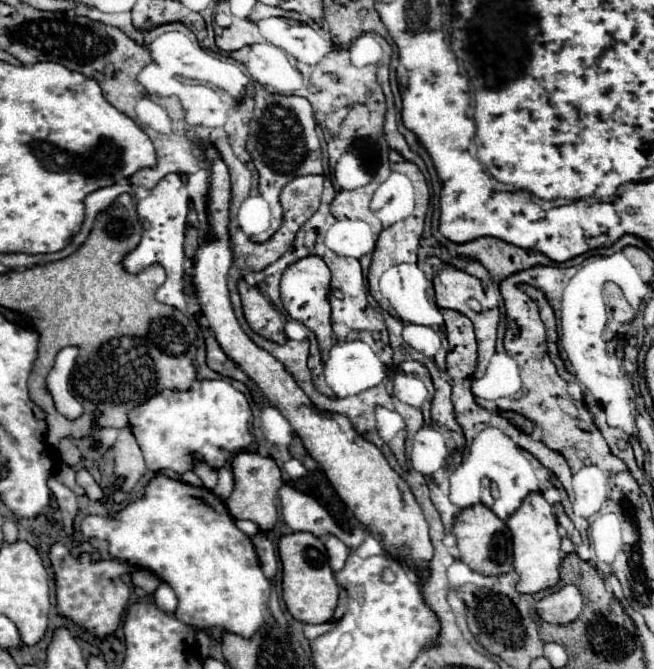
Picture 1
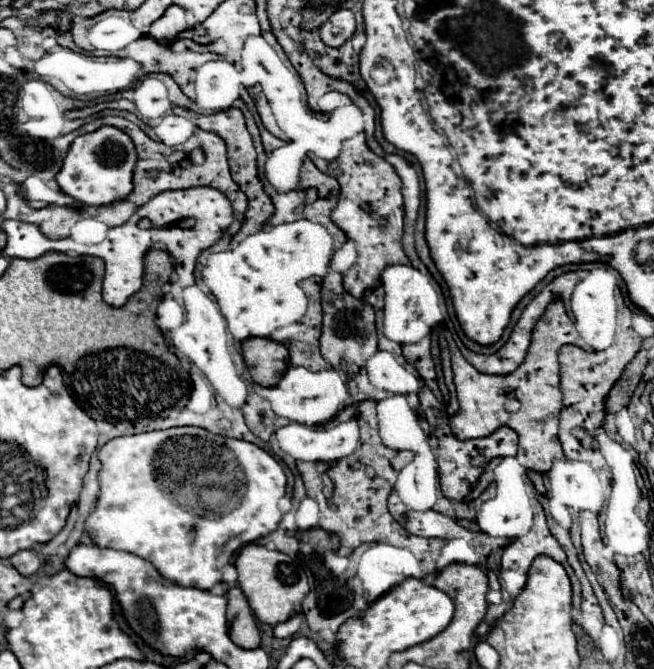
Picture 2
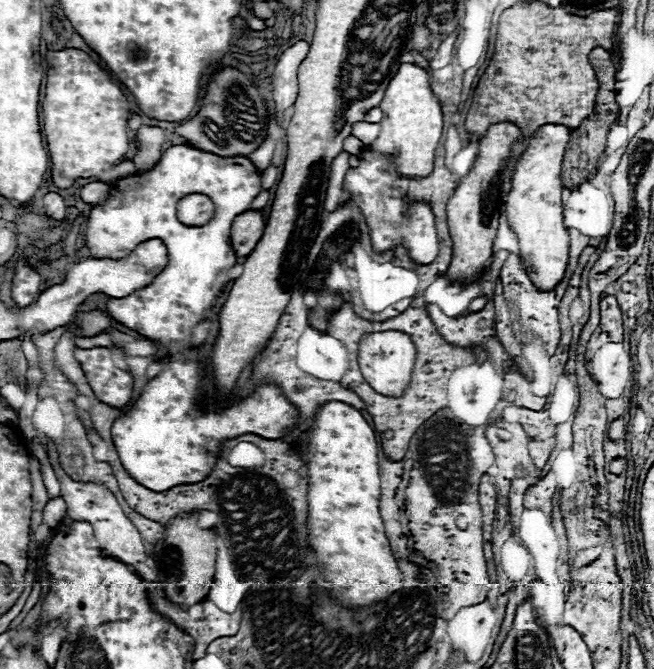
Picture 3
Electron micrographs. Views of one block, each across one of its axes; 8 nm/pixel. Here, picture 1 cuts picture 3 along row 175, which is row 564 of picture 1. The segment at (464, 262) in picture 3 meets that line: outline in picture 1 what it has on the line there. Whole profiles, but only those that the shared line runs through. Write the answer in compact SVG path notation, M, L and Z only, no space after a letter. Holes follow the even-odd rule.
M474 504L464 508L452 528L456 542L458 542L458 554L460 560L466 562L472 570L484 574L484 576L500 576L508 574L512 566L512 534L504 520L500 520L488 506Z

